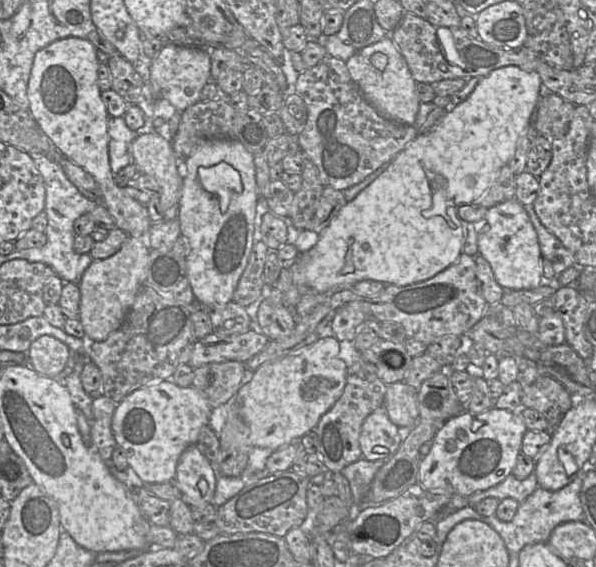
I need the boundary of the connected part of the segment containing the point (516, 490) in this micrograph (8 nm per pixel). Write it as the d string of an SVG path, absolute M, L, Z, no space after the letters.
M534 472L521 480L510 474L497 485L472 493L467 497L467 500L469 506L475 506L486 498L495 498L499 501L505 498L512 498L521 503L537 488L539 488L539 484Z

